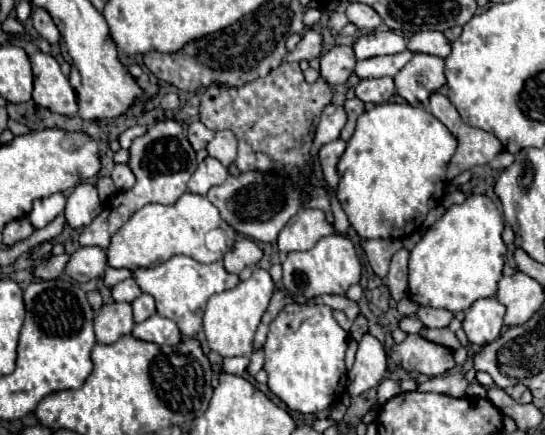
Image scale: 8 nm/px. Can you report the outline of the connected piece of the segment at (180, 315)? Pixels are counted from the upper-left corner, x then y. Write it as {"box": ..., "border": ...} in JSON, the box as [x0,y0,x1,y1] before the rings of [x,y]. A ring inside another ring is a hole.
{"box":[132,254,240,338],"border":[[[176,254],[170,260],[152,268],[138,268],[132,272],[132,278],[142,288],[142,292],[150,294],[156,300],[158,314],[174,320],[180,332],[188,338],[196,336],[196,332],[202,330],[202,316],[204,316],[208,298],[212,294],[230,290],[240,282],[236,274],[226,272],[226,268],[222,266],[222,260],[212,264],[200,264],[192,260],[190,256],[182,256],[182,254]]]}

